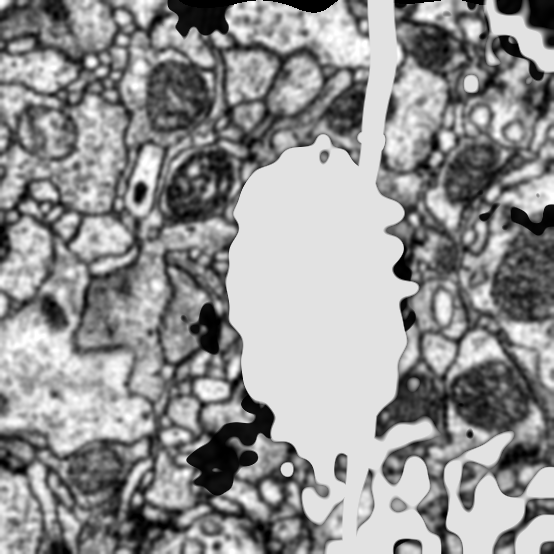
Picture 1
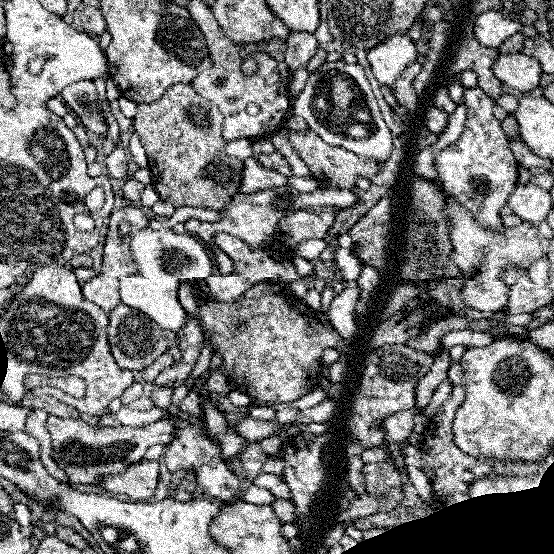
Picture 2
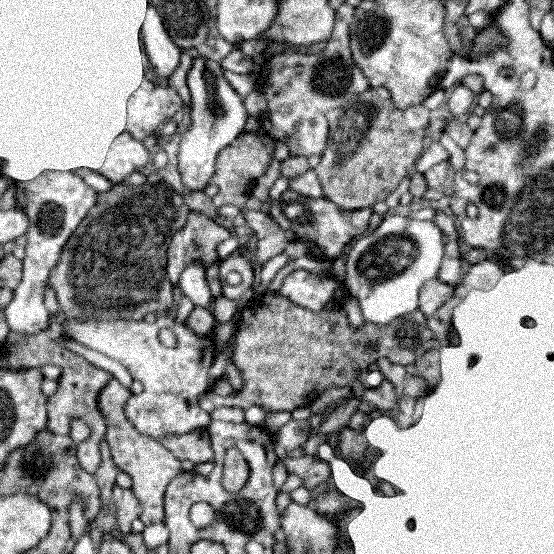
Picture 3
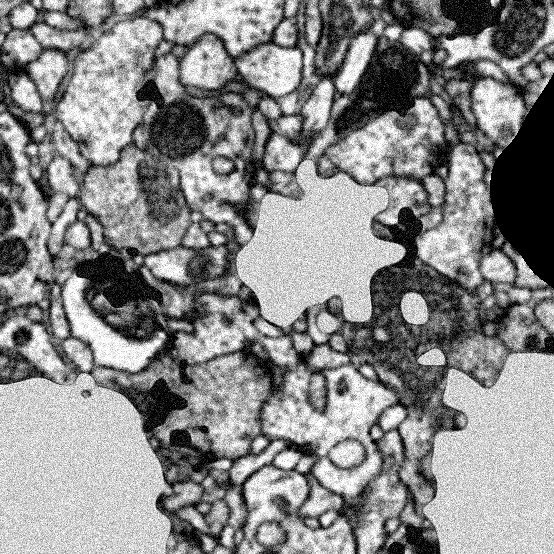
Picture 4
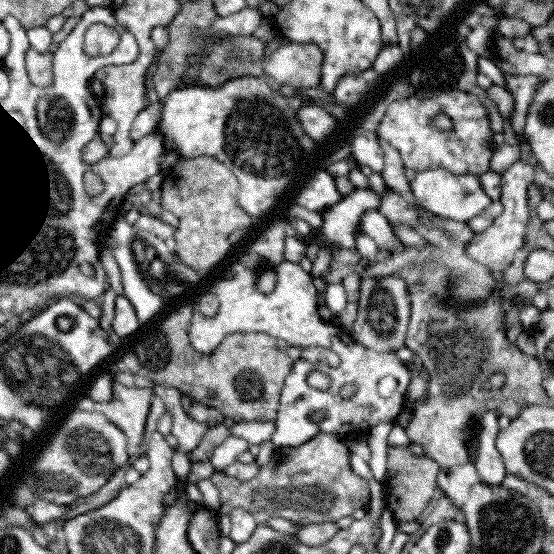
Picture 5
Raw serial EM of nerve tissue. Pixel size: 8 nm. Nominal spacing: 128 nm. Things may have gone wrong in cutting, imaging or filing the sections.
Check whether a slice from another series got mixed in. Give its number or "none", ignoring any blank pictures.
none

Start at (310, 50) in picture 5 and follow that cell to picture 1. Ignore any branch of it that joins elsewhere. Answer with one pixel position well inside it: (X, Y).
(301, 81)

